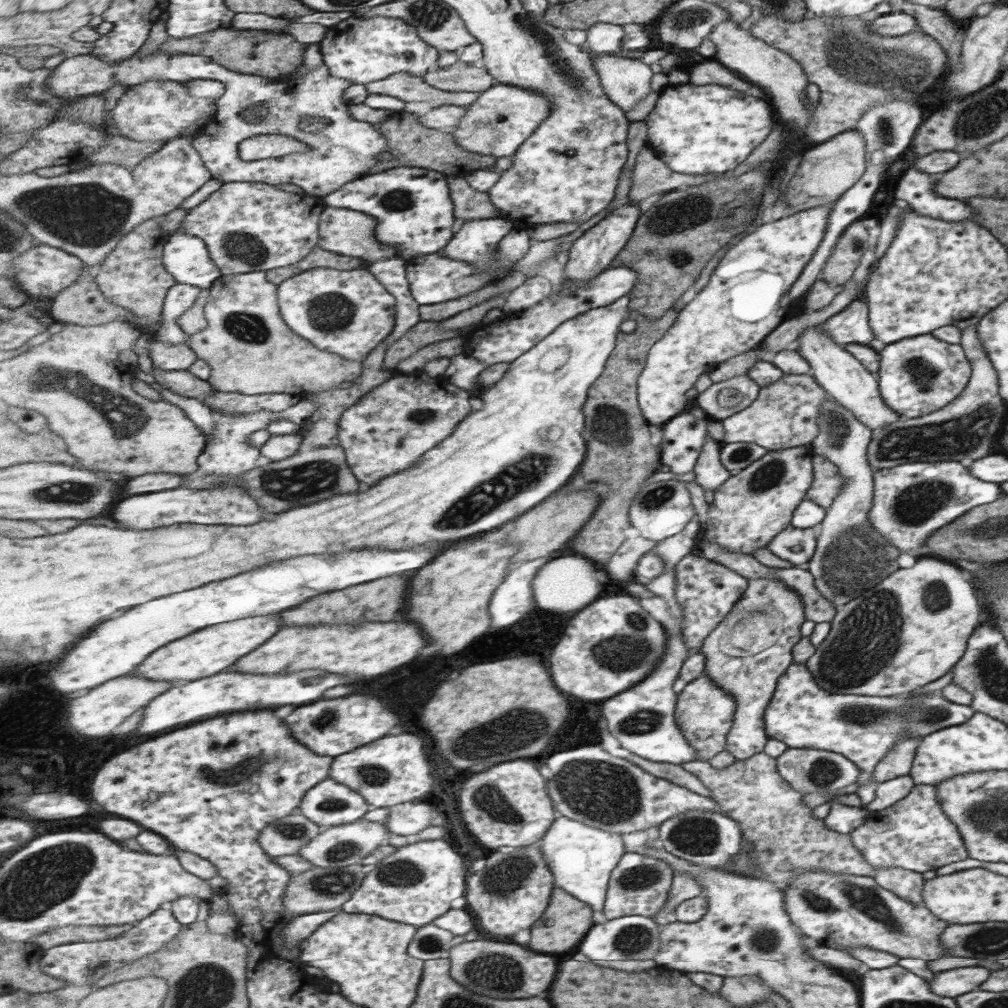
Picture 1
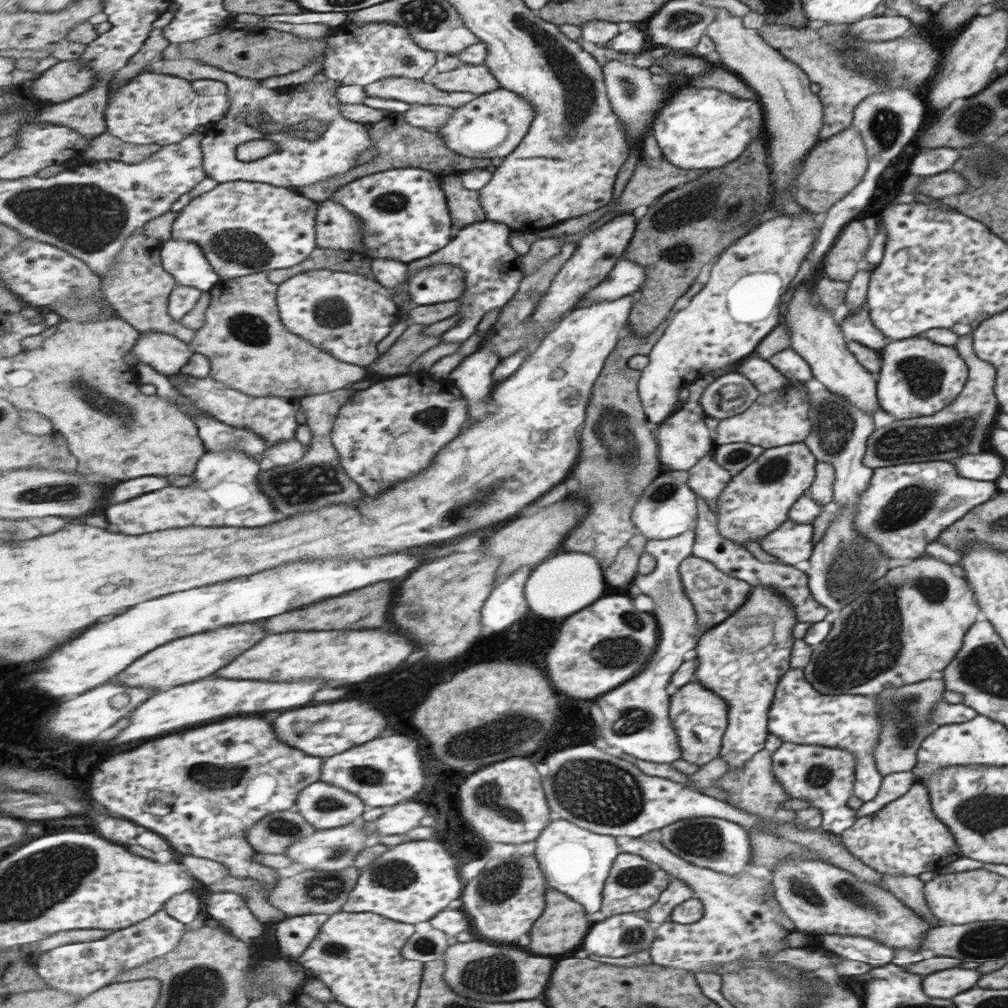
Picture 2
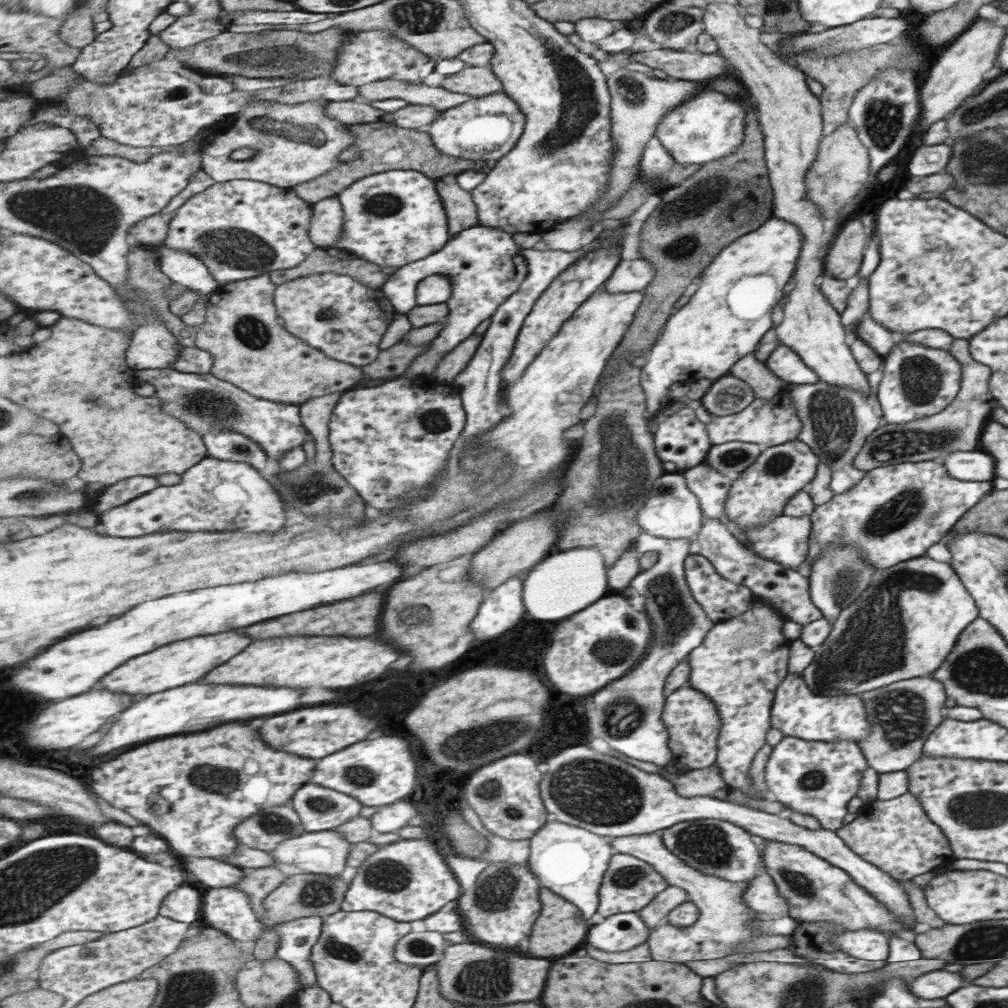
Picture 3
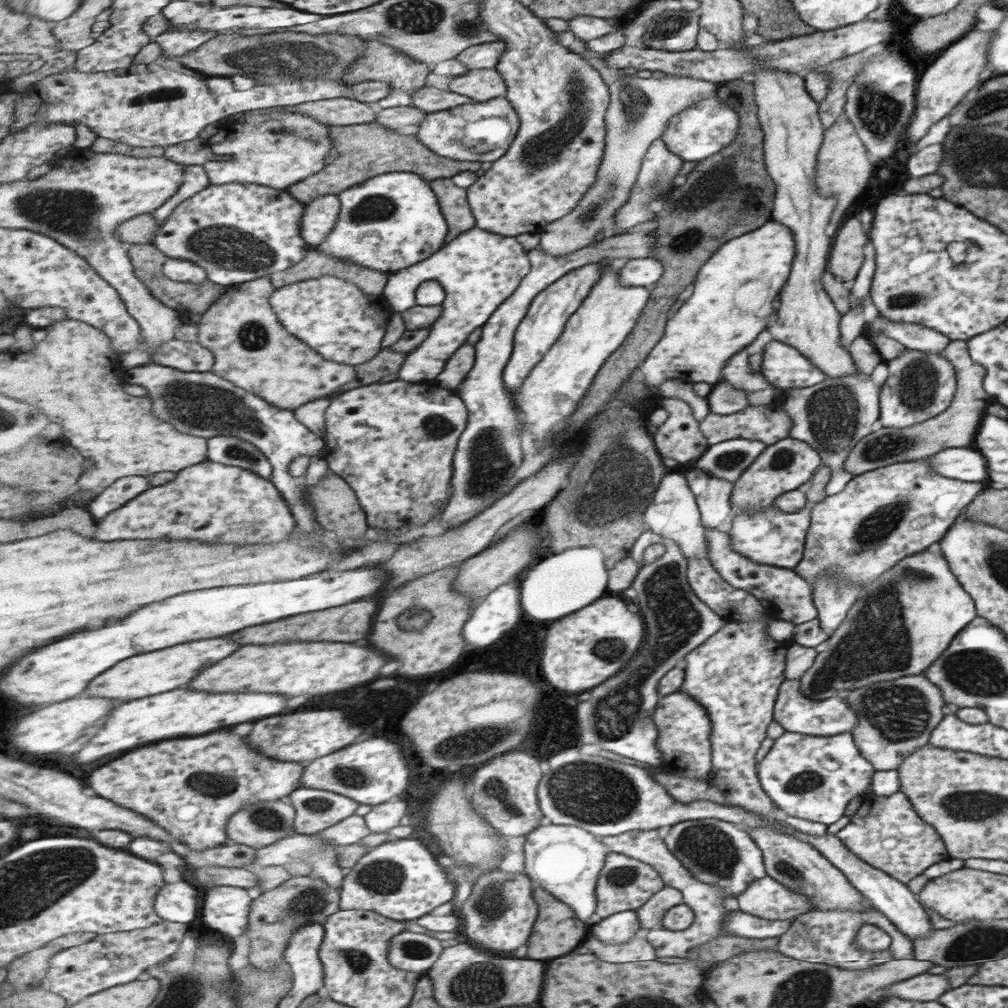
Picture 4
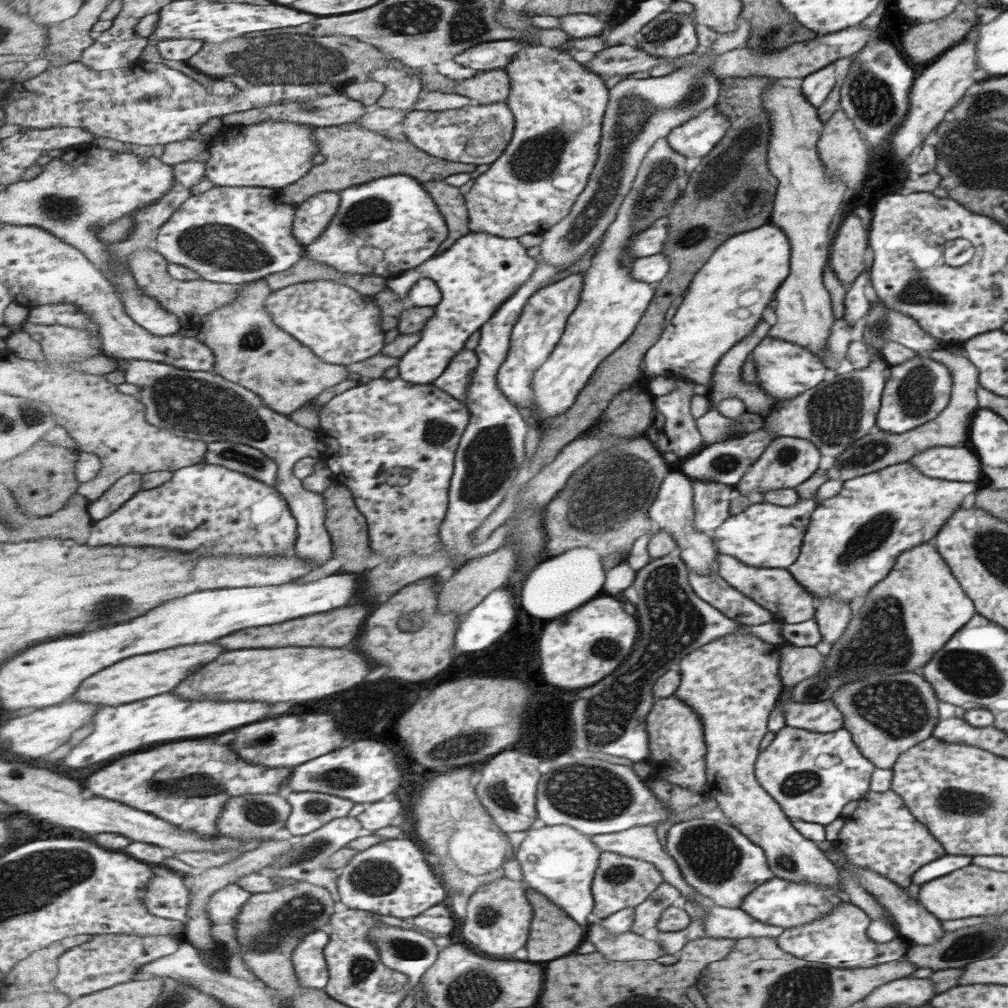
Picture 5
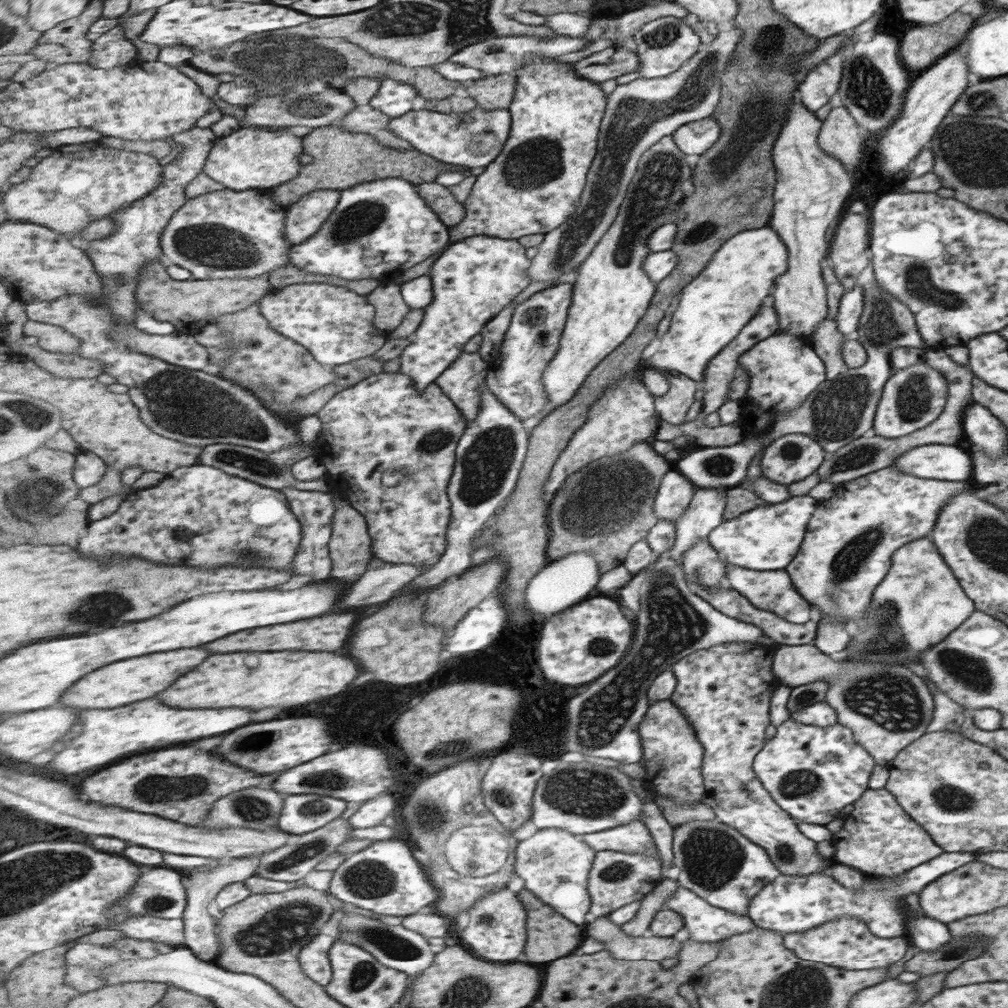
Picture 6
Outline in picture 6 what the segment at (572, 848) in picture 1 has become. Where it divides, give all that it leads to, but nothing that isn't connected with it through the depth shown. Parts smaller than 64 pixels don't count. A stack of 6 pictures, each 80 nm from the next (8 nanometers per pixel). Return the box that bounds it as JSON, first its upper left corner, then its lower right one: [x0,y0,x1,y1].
[515,828,597,924]

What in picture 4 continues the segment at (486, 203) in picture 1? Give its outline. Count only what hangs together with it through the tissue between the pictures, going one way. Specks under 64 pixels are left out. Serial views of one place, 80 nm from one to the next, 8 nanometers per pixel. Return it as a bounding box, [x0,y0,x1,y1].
[430,178,477,244]

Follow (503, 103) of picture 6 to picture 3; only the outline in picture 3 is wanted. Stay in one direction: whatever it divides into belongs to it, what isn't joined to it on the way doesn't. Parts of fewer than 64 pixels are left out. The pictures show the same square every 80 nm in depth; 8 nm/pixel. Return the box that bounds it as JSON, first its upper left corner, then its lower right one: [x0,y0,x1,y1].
[441,65,504,99]

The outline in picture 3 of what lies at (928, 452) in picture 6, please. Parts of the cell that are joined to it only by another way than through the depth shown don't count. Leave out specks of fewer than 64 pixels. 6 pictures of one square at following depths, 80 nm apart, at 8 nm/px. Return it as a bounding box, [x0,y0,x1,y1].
[939,451,993,482]

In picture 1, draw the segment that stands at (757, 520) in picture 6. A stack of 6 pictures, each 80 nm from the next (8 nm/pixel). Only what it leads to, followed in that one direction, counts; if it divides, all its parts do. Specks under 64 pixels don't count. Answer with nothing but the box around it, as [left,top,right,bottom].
[767,525,817,566]

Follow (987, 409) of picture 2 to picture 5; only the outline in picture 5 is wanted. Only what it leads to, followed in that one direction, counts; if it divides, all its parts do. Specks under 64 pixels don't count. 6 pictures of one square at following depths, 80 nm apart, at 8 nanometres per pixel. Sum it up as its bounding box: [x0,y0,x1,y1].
[826,344,978,481]

